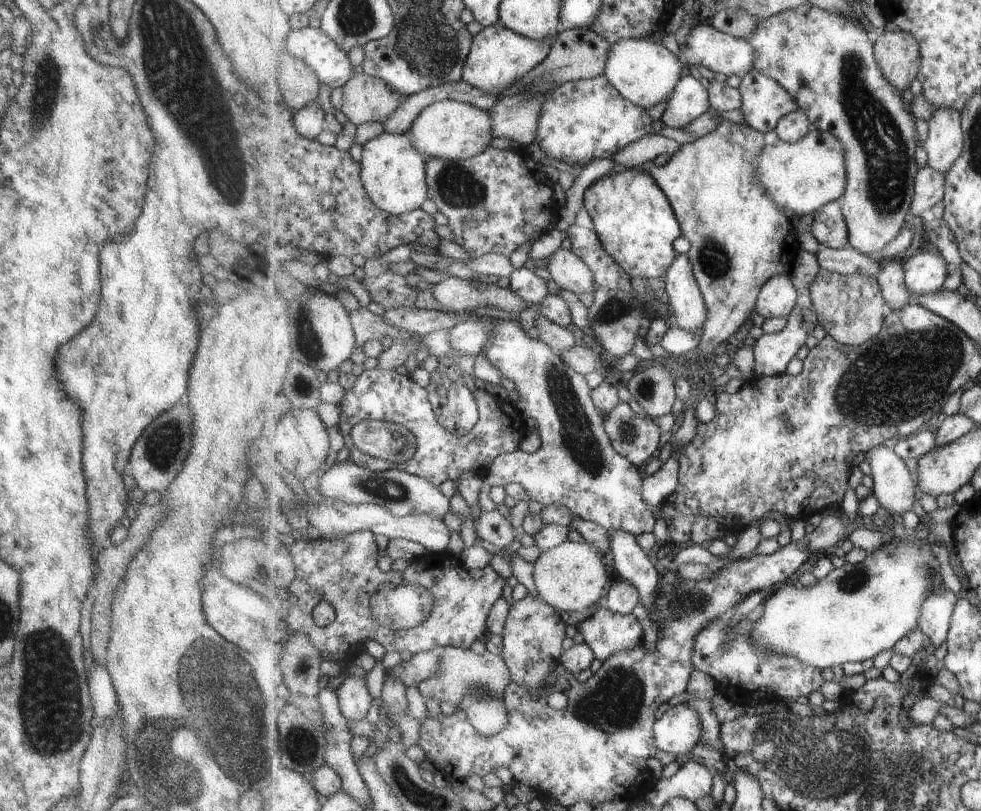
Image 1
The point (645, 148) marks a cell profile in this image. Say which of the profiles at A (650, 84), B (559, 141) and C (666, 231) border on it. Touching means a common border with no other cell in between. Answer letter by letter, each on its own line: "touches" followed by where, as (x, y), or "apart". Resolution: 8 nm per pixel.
A: apart
B: touches (630, 145)
C: touches (632, 168)

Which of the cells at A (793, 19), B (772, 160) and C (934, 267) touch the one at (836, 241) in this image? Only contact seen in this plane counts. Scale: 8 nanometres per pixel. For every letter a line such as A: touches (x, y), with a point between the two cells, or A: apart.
A: touches (845, 221)
B: touches (825, 204)
C: apart

